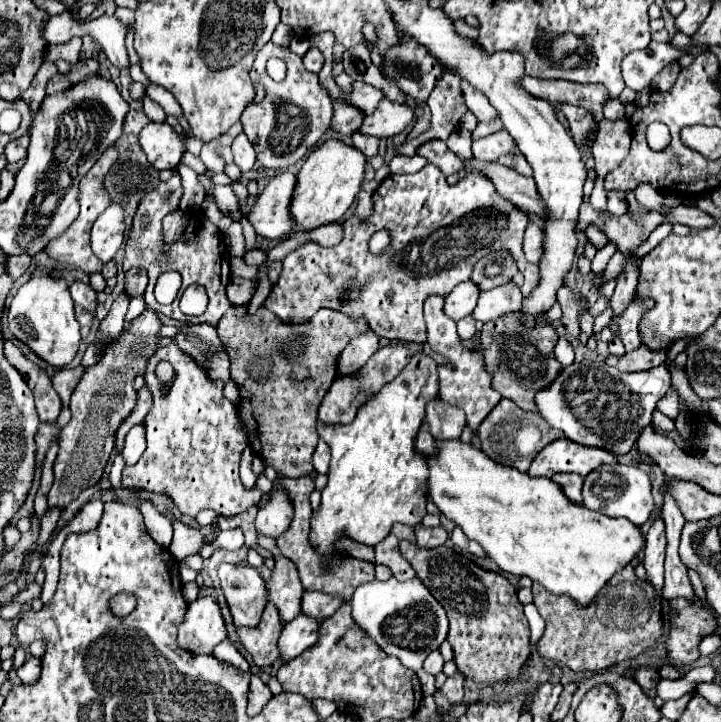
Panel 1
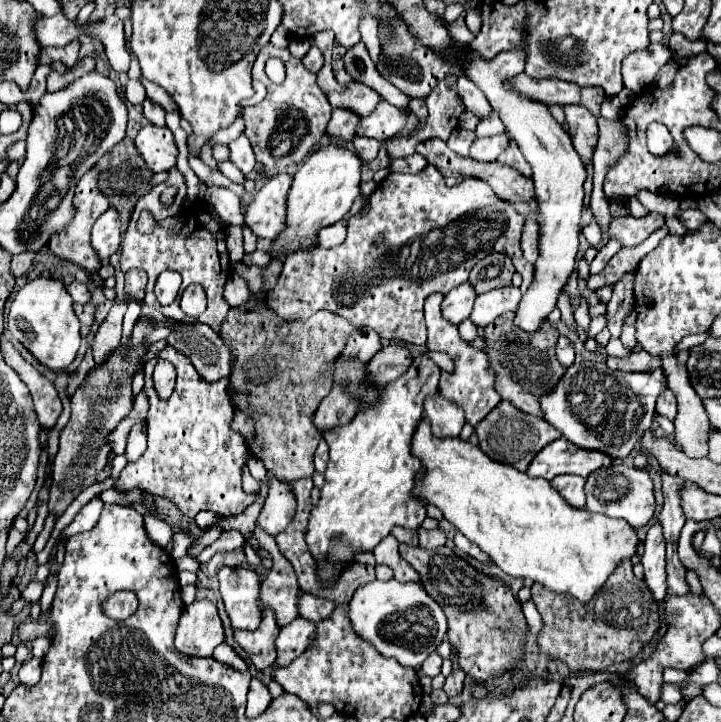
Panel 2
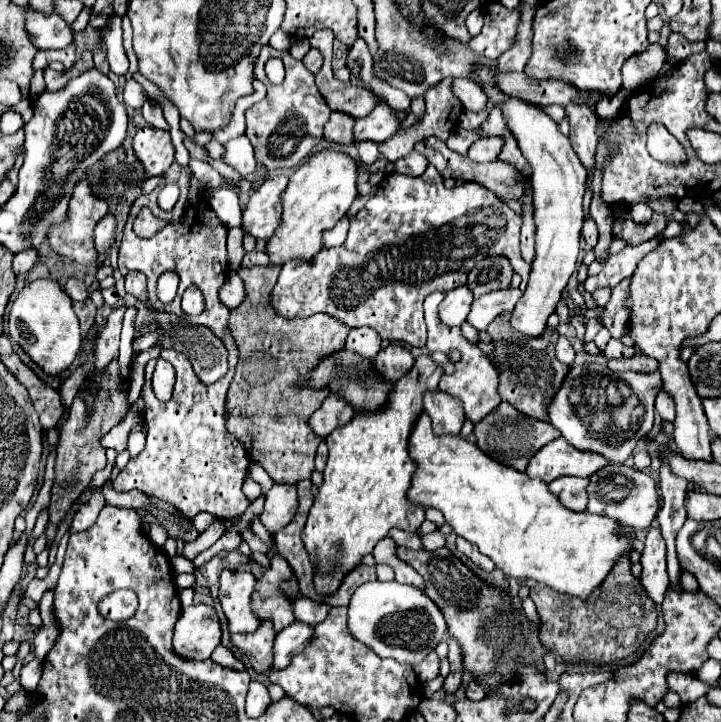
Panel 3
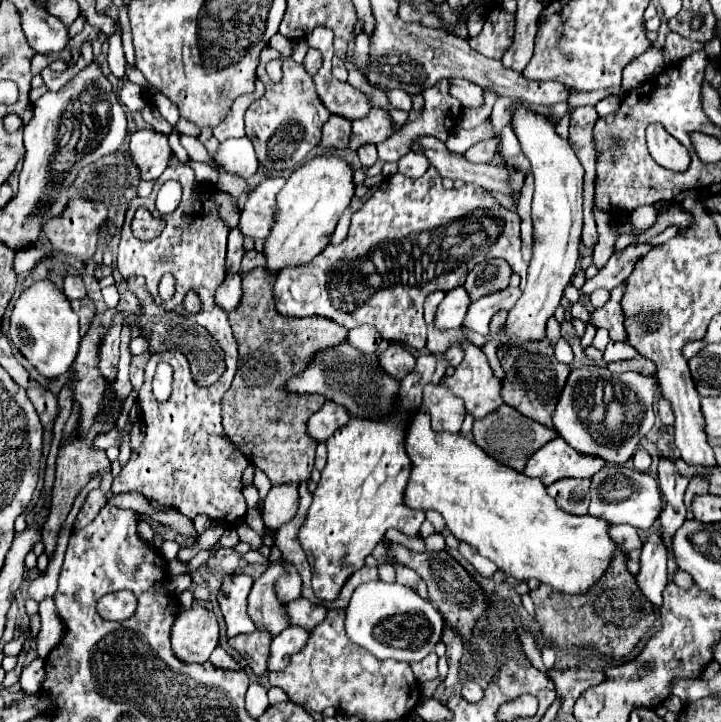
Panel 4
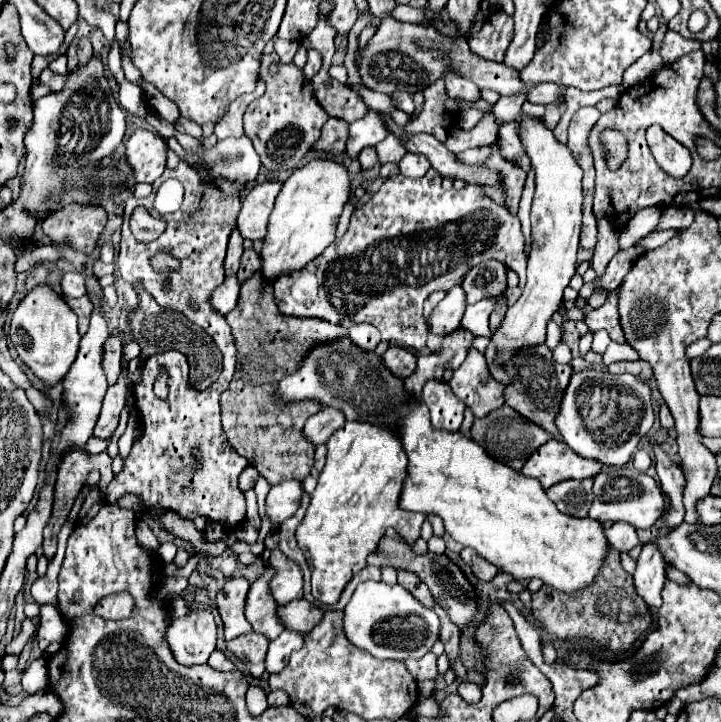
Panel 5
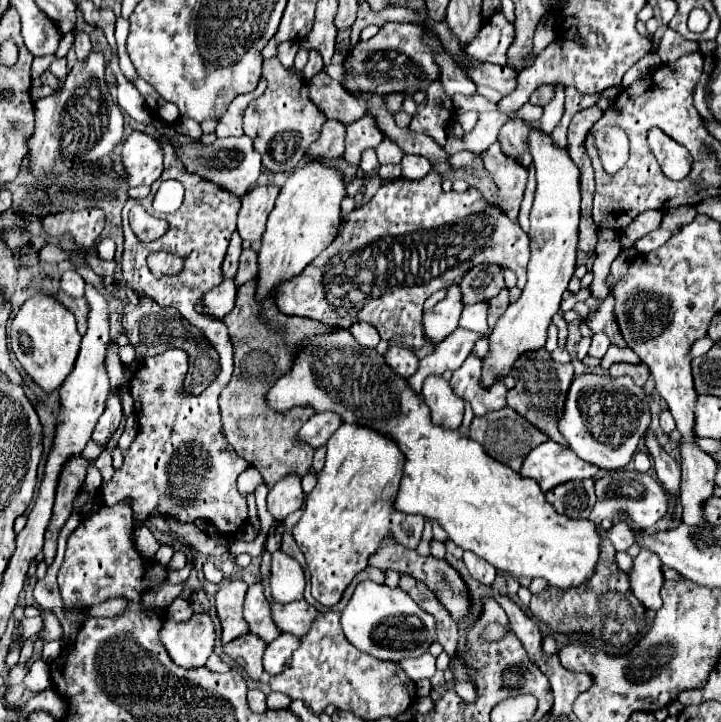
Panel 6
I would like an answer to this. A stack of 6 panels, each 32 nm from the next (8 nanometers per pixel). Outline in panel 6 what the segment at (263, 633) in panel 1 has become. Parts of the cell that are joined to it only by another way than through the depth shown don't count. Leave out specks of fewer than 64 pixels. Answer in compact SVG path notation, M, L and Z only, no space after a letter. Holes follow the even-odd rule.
M244 634L224 646L224 652L232 656L242 668L248 672L252 680L260 680L264 668L262 668L262 656L266 650L266 642L256 634Z

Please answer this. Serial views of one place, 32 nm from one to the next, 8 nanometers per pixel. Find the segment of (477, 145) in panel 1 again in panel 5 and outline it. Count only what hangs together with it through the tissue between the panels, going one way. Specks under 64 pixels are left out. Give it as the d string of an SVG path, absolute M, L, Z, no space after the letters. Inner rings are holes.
M492 144L490 146L478 146L478 148L470 148L470 150L466 150L466 152L462 152L462 154L458 154L460 156L460 160L464 160L466 164L482 164L484 160L488 160L488 156L492 154Z

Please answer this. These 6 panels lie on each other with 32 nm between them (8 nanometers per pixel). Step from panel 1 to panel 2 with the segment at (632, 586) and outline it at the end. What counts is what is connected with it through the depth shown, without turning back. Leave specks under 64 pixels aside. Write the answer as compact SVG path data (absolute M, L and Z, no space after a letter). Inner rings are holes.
M624 562L606 580L604 588L588 604L572 600L572 596L548 592L542 584L532 586L532 602L536 604L544 628L538 636L540 650L564 662L572 670L604 670L606 666L634 658L640 648L652 642L660 628L658 602L654 600L644 580L638 580L632 572L630 562Z

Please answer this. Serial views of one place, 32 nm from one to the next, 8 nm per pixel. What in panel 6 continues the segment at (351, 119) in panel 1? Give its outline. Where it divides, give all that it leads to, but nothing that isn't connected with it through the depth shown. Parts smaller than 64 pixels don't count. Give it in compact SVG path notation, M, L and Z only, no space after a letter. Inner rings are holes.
M326 120L322 126L320 138L308 148L308 156L312 158L336 158L344 154L344 140L346 140L346 124L338 120Z

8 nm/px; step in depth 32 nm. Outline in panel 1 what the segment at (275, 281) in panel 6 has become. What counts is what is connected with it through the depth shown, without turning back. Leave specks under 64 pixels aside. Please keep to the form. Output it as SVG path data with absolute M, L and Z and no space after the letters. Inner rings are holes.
M330 138L316 146L316 150L306 158L304 166L298 172L296 196L292 196L292 216L296 218L296 230L312 230L322 224L338 222L344 212L352 206L354 198L360 192L360 184L364 180L366 156L338 138Z

